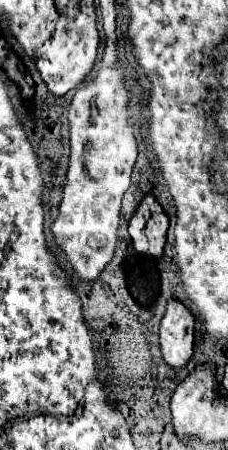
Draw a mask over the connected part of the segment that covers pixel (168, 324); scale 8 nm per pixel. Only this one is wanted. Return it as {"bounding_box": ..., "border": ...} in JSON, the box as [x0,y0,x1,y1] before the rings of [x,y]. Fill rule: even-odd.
{"bounding_box":[159,298,195,366],"border":[[[169,298],[159,330],[161,352],[169,366],[183,366],[191,358],[193,334],[195,316],[191,310],[179,298]]]}

